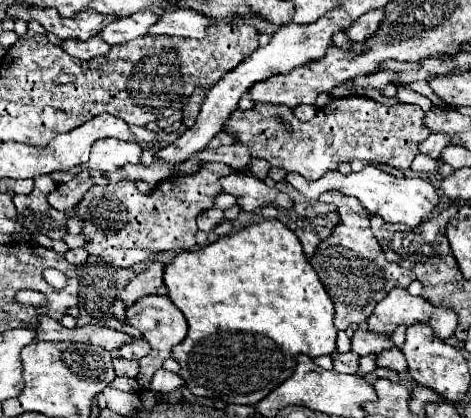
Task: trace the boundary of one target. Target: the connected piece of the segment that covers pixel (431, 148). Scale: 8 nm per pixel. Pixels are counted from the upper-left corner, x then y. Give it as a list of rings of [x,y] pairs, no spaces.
[[[431,133],[421,145],[419,145],[419,153],[429,155],[431,159],[439,159],[441,151],[449,145],[449,137],[445,133]]]

